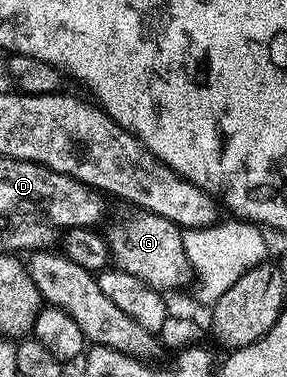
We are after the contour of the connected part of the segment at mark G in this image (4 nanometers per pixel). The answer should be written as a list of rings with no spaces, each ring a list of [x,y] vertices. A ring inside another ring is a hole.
[[[137,212],[134,215],[134,218],[127,219],[122,226],[115,227],[107,234],[112,261],[151,288],[162,292],[175,289],[184,280],[185,272],[187,274],[187,263],[181,244],[182,227],[158,214]]]

